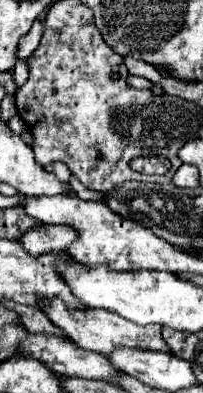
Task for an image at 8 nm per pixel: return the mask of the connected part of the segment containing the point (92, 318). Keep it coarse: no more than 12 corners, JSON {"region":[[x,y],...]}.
{"region":[[71,310],[45,314],[77,346],[169,352],[161,326],[137,326],[107,310]]}

